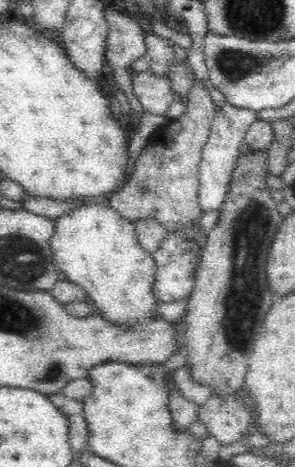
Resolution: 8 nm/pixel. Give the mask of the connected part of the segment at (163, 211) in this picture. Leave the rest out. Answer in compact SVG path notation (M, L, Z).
M195 80L194 84L190 87L189 93L187 94L187 106L186 112L178 119L174 120L174 122L168 124L167 126L163 126L158 129L148 140L146 146L142 149L138 159L135 162L135 167L133 168L133 173L131 179L127 183L127 185L121 190L118 191L115 195L113 195L106 204L110 205L116 212L119 212L123 215L124 218L127 218L132 224L138 221L143 221L144 219L156 219L158 223L164 227L165 235L170 233L170 235L181 235L182 233L189 233L189 230L192 227L197 227L197 223L200 221L201 210L198 206L198 169L199 162L201 161L201 154L204 148L204 145L207 143L209 132L213 124L213 119L215 118L215 105L212 102L212 98L206 90L206 86L202 84L201 81Z

